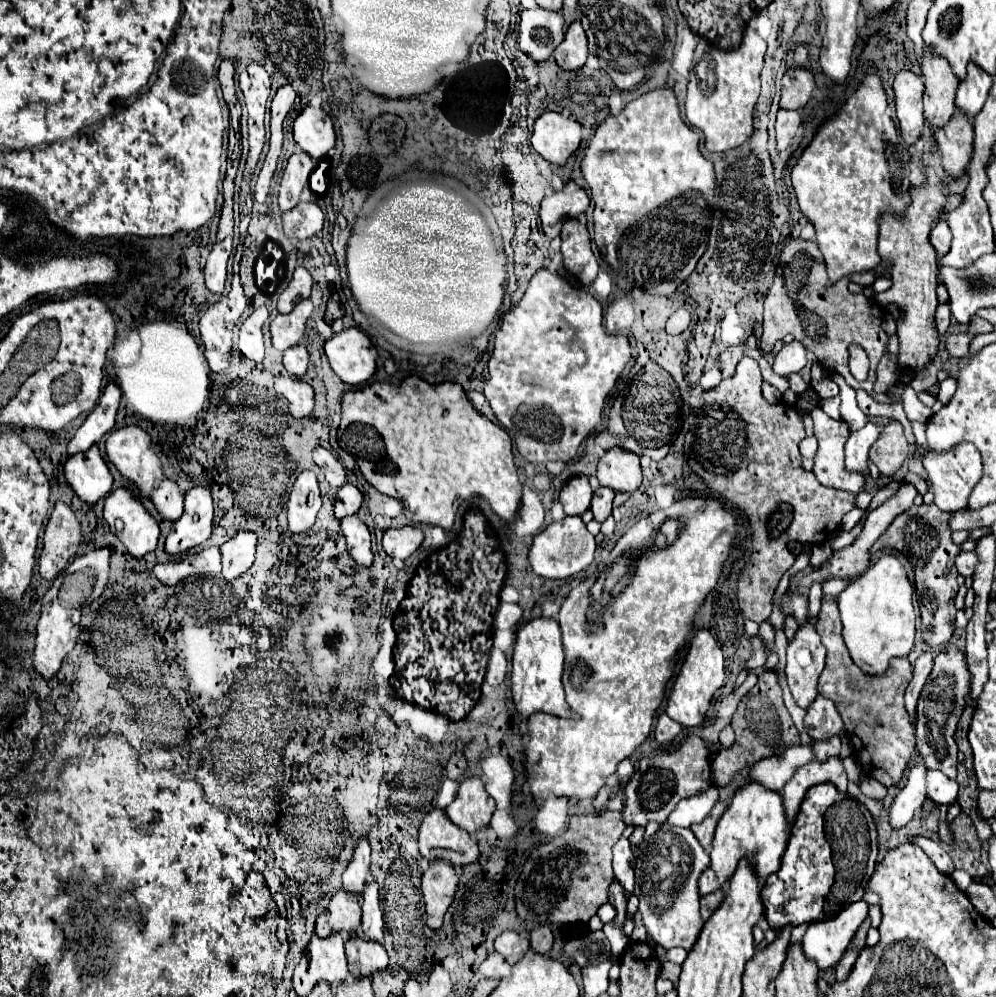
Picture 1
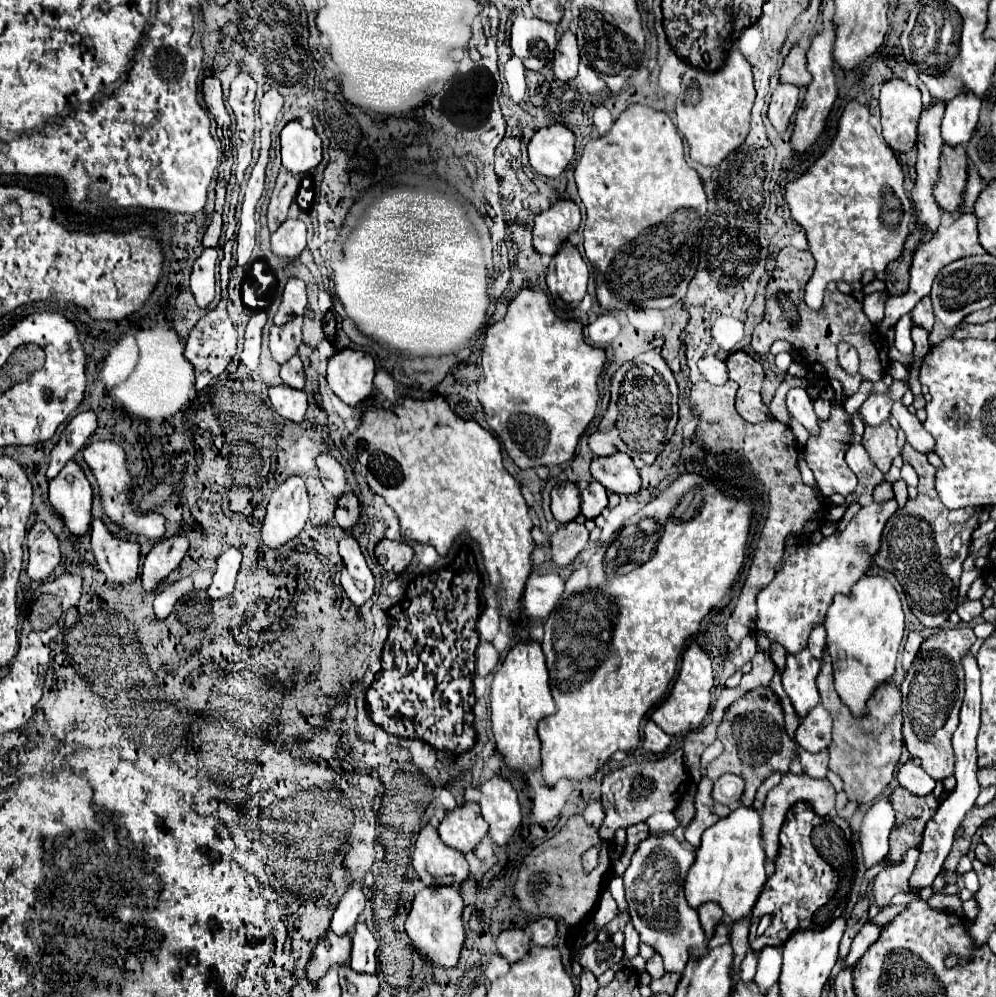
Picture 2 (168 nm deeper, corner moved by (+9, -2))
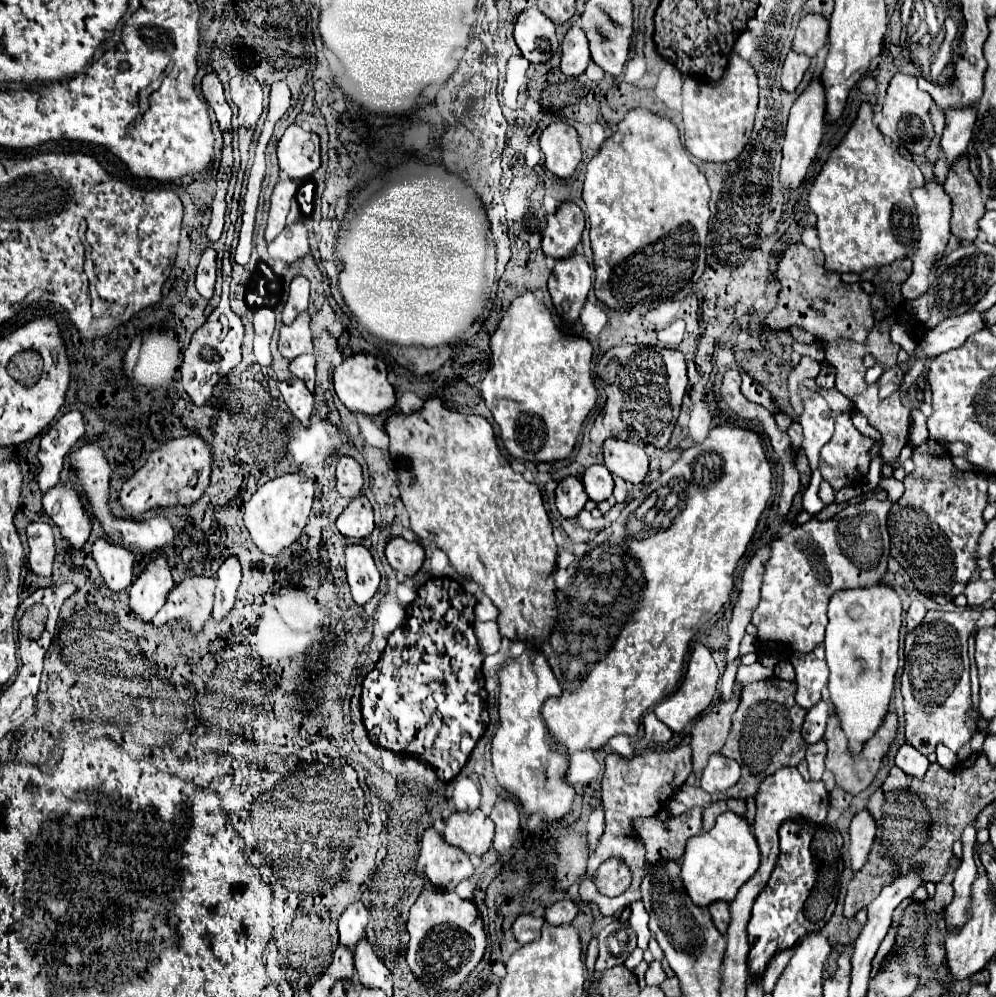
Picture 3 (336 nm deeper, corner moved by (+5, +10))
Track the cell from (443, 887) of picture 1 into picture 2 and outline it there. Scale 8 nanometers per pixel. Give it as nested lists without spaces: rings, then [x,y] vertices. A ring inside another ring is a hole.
[[[428,886],[416,894],[412,902],[412,910],[406,916],[404,928],[408,938],[412,940],[412,946],[426,962],[440,968],[458,966],[464,942],[466,942],[462,910],[464,910],[462,896],[452,886]]]

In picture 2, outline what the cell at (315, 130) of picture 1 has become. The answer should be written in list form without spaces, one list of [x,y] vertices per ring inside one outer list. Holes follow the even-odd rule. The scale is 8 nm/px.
[[[288,122],[282,138],[282,168],[294,176],[304,176],[322,160],[322,142],[314,128],[302,128],[300,122]]]

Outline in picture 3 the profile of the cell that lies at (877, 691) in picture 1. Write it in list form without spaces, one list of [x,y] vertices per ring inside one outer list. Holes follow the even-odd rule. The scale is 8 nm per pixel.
[[[836,710],[830,712],[830,718],[828,718],[828,726],[826,726],[826,732],[824,732],[824,740],[828,744],[828,754],[826,754],[826,768],[832,770],[836,774],[836,784],[842,786],[846,792],[850,792],[852,796],[860,794],[862,790],[866,790],[872,780],[876,778],[880,766],[882,766],[882,758],[888,754],[892,742],[896,740],[896,730],[898,730],[898,714],[896,712],[888,712],[882,726],[876,730],[876,734],[864,742],[862,750],[858,754],[852,754],[848,750],[848,740],[844,736],[844,730],[840,726],[840,720],[838,720],[838,714]]]

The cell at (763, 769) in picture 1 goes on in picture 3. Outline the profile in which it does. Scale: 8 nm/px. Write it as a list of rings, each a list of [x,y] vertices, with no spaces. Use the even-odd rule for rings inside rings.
[[[716,752],[708,760],[708,766],[706,766],[704,774],[702,774],[700,786],[706,792],[716,794],[716,792],[728,790],[738,780],[740,780],[740,766],[736,764],[736,760],[730,760],[730,758]]]

